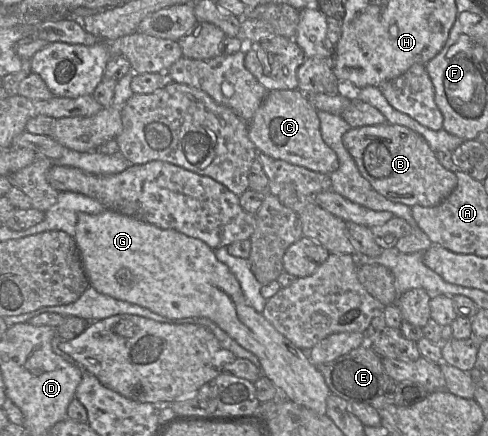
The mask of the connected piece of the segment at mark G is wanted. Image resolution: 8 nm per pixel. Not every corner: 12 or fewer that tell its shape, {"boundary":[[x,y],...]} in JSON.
{"boundary":[[113,210],[80,213],[90,286],[210,319],[281,396],[326,414],[320,370],[206,243]]}

